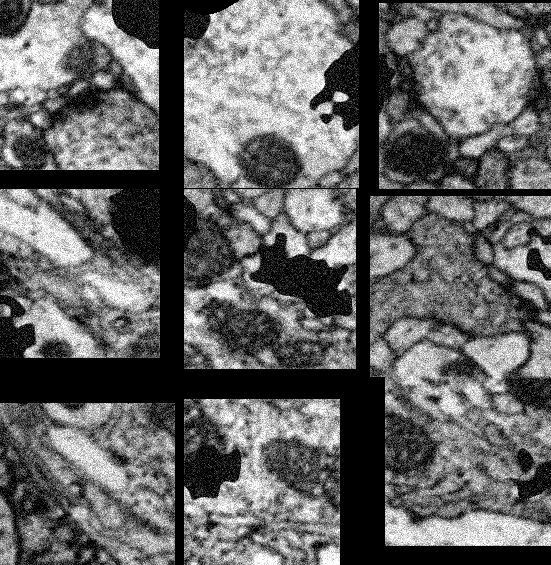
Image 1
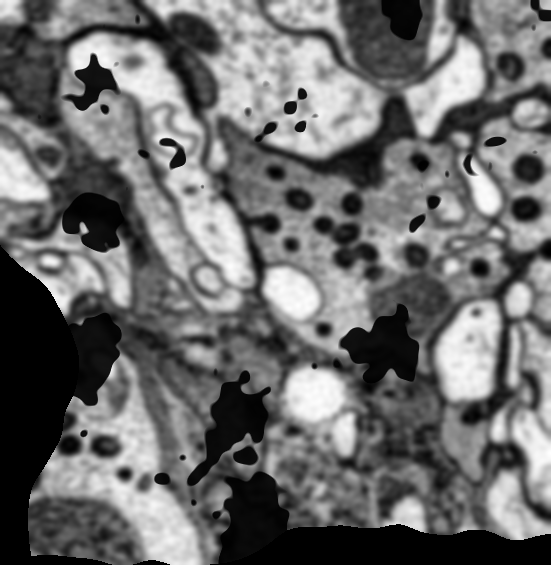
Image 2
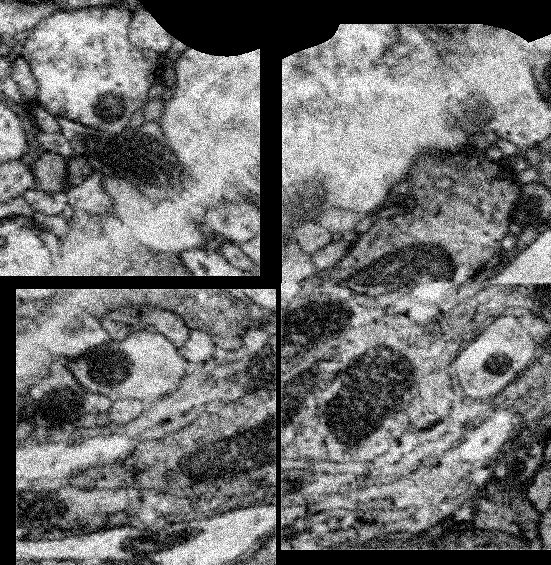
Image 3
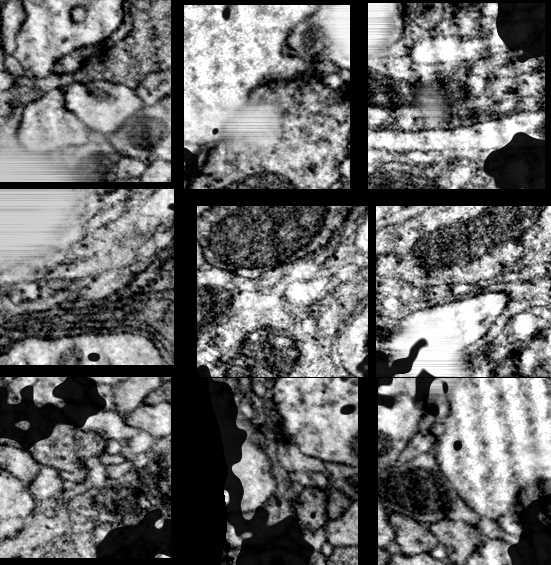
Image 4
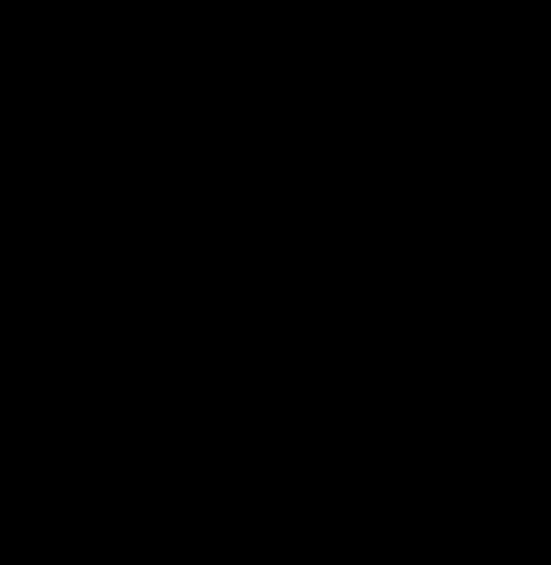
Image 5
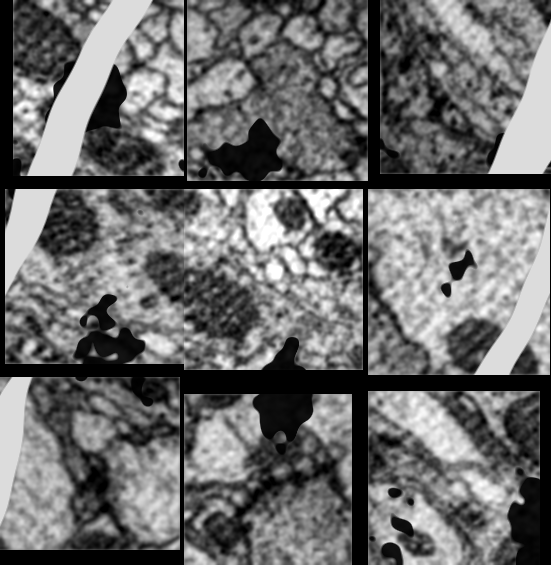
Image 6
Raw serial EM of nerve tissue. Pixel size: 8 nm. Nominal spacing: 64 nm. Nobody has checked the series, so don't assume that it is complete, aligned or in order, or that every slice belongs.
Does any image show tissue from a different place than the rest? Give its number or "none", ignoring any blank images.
2

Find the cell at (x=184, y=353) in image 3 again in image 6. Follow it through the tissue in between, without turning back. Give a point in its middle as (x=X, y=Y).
(x=232, y=195)

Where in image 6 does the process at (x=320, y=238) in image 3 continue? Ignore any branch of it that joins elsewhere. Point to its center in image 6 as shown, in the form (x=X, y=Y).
(x=155, y=29)

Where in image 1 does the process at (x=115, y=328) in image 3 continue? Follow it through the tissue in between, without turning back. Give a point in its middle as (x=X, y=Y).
(x=403, y=334)

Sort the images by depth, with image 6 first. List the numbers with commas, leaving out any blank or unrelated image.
6, 1, 4, 3

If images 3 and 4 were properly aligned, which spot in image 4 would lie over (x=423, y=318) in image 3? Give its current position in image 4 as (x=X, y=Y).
(x=303, y=299)

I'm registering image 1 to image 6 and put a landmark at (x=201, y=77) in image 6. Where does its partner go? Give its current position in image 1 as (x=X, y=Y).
(x=330, y=240)

